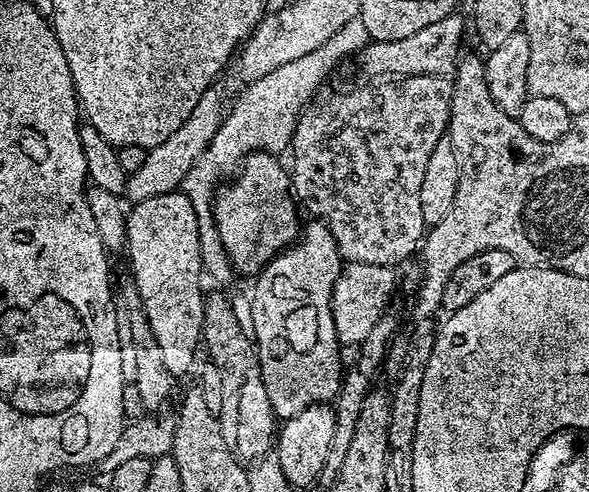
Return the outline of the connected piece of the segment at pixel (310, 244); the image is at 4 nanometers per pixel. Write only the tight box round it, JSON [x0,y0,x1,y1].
[251,220,343,419]

